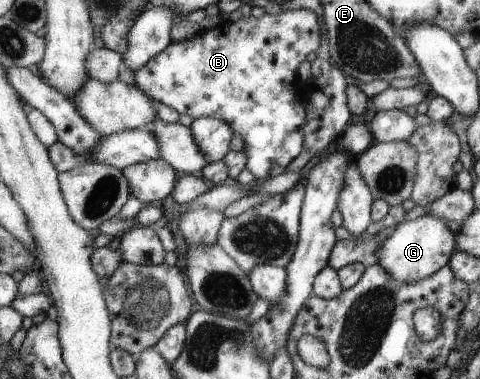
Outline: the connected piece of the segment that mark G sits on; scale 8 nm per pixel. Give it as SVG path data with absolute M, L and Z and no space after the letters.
M435 215L418 216L416 219L399 224L395 231L381 243L381 257L378 265L393 275L395 279L414 283L435 274L435 271L450 262L451 255L456 251L456 236L446 226L443 217Z

